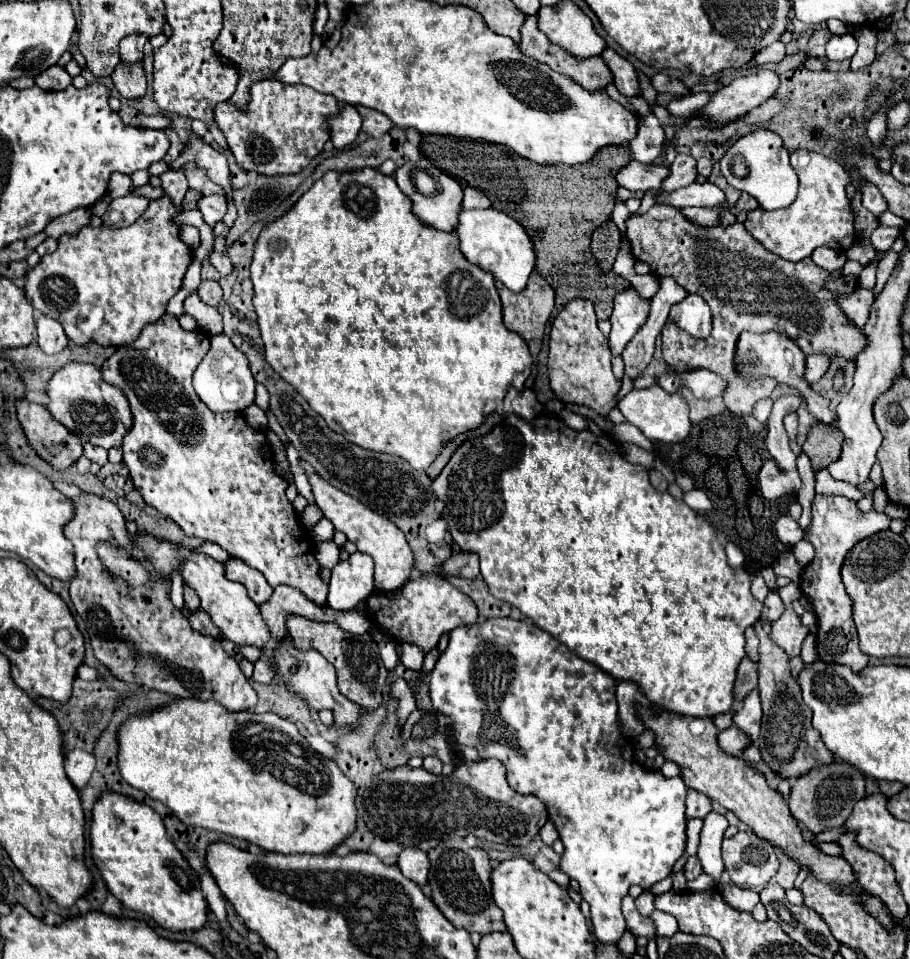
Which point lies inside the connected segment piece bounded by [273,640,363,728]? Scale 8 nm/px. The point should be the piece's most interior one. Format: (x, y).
(307, 673)

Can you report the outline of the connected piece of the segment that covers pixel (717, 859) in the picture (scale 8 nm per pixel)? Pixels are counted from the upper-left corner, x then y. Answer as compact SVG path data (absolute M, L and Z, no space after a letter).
M709 812L703 818L703 830L701 830L701 840L699 840L699 850L697 858L703 866L703 872L709 874L715 882L719 882L721 874L725 872L723 858L721 858L721 842L723 842L723 832L727 830L727 820L721 814Z

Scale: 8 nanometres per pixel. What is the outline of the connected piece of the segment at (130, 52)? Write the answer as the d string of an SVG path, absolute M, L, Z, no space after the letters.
M131 34L131 36L125 36L119 44L119 50L121 50L121 60L125 60L125 64L133 64L133 62L139 62L143 60L143 44L147 42L149 38L145 34Z

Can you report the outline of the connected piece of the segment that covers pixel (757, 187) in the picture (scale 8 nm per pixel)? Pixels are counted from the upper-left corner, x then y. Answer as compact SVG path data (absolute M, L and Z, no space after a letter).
M755 130L745 134L725 152L719 164L727 184L757 198L759 206L765 210L785 208L797 198L799 180L789 164L789 152L785 150L781 136L771 130Z

